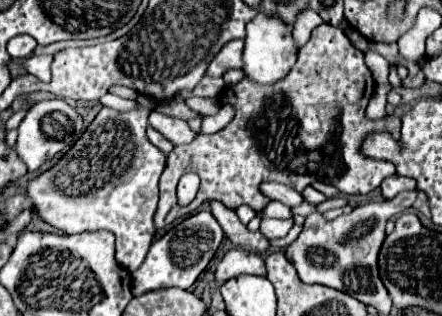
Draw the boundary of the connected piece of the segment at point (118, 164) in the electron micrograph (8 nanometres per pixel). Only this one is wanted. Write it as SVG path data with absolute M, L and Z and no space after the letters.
M138 95L136 111L120 113L116 109L102 107L78 141L74 141L72 149L68 149L54 167L30 179L26 185L26 197L30 197L32 211L54 229L66 235L98 229L112 231L116 235L116 261L128 271L136 271L142 265L156 233L152 217L158 203L158 179L164 169L164 153L146 137L148 115L154 107L156 99L148 95Z

